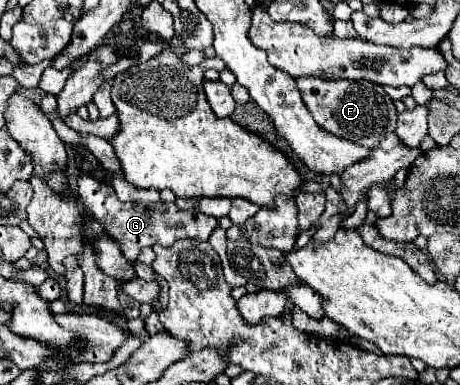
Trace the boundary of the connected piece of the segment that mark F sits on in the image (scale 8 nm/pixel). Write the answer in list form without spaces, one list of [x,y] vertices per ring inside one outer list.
[[[300,77],[296,79],[296,87],[302,93],[302,99],[312,113],[314,121],[328,133],[336,137],[344,137],[348,141],[356,141],[364,147],[376,147],[386,133],[396,129],[398,113],[394,101],[382,89],[382,85],[360,79],[344,79],[344,81],[320,81],[318,77]]]

